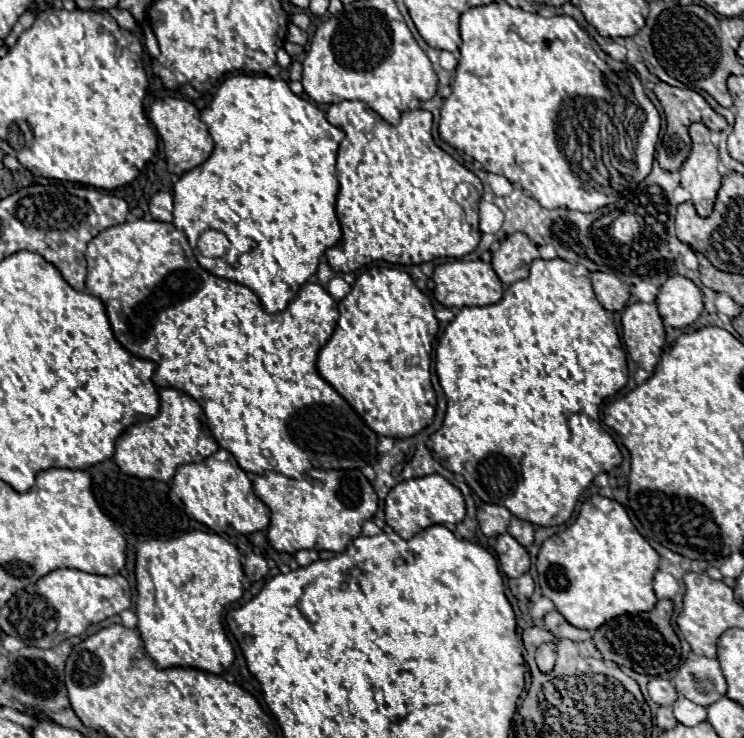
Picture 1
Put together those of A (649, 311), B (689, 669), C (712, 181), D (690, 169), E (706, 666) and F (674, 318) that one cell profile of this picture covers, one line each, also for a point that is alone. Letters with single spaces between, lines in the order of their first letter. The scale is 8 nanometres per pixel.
A
B E
C D
F

